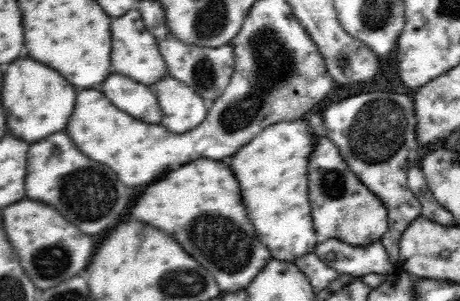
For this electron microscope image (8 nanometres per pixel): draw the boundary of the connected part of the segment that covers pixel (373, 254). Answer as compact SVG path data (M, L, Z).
M326 240L318 243L313 253L338 273L352 277L364 277L370 273L392 274L399 267L393 267L384 245L374 242L365 247L354 247L340 240Z

